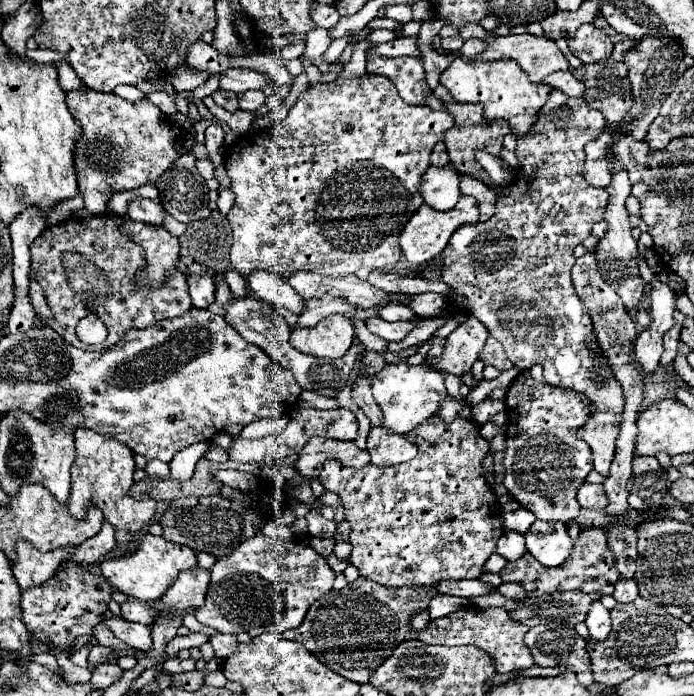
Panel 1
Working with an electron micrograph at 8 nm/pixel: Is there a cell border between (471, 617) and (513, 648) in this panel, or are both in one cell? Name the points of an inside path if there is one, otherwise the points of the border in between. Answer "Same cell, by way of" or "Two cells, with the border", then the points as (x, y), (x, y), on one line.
Same cell, by way of (495, 630), (507, 649)

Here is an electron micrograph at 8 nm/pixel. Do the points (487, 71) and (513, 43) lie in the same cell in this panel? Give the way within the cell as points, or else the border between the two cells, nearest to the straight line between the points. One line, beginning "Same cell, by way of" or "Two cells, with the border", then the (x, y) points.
Two cells, with the border (472, 60), (492, 61), (512, 58), (522, 67), (525, 73), (528, 73), (532, 82), (543, 83)

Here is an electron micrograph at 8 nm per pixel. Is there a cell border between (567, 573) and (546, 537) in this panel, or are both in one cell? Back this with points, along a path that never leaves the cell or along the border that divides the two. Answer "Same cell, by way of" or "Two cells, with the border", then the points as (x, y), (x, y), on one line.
Two cells, with the border (527, 551), (529, 555), (532, 555), (545, 567), (558, 567), (564, 564), (570, 557), (573, 543)

